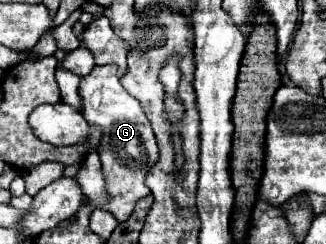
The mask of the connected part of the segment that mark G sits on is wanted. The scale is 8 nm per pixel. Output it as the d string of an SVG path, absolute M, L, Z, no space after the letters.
M96 65L90 75L80 77L78 93L82 97L80 113L90 125L100 127L102 141L98 145L98 155L102 163L102 175L106 179L106 193L110 199L104 203L104 211L110 211L118 221L126 221L138 199L146 197L150 189L144 179L150 167L158 161L158 147L154 131L138 103L124 87L120 85L116 65Z

